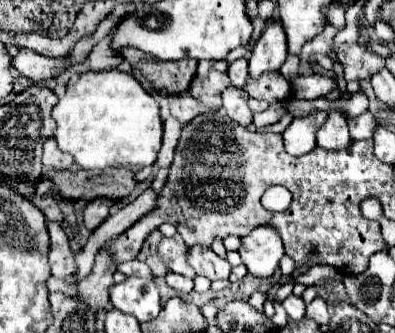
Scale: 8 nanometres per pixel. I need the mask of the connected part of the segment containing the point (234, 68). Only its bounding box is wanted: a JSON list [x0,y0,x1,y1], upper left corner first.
[229,60,249,88]

